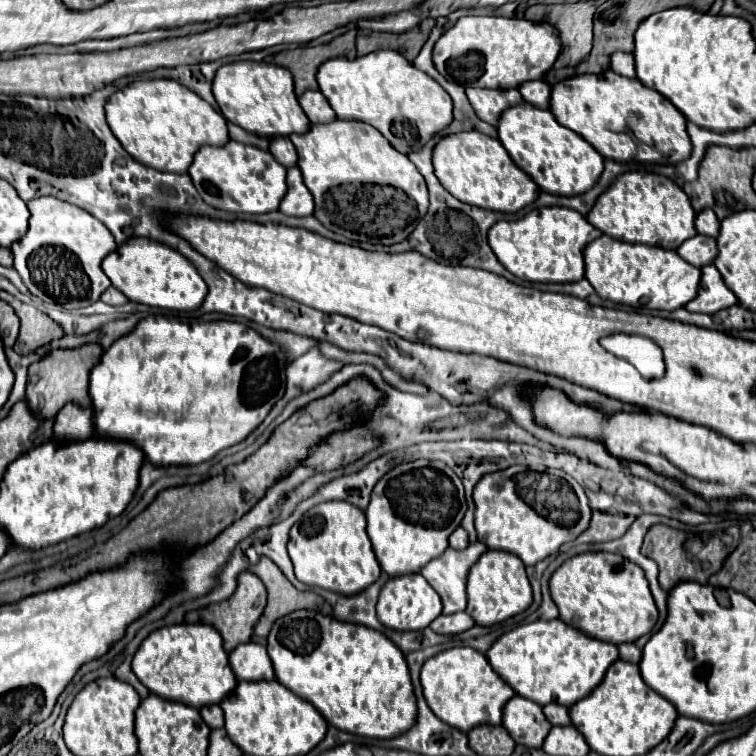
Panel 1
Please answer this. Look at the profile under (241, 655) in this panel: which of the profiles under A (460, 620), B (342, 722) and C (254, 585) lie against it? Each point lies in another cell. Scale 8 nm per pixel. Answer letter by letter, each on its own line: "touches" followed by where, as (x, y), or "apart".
A: apart
B: touches (271, 661)
C: touches (238, 645)

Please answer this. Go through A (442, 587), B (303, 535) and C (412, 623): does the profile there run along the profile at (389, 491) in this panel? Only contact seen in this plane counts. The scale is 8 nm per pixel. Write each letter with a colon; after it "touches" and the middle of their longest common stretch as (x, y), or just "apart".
A: touches (432, 559)
B: touches (371, 542)
C: touches (404, 574)

